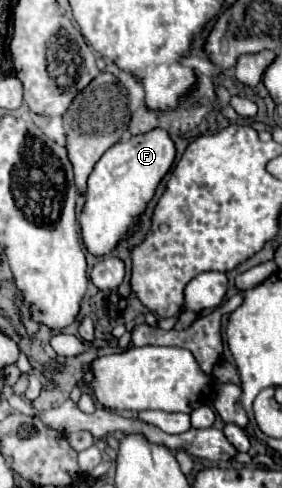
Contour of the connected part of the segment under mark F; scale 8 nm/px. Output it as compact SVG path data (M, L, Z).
M154 128L146 134L140 136L130 136L130 140L126 142L118 142L114 144L94 166L92 174L88 176L88 186L86 186L86 194L84 194L84 206L80 212L80 228L82 228L82 240L86 244L86 250L96 256L108 256L112 254L112 250L118 246L120 240L126 240L128 236L132 236L136 230L140 230L140 216L144 214L148 202L152 200L160 180L164 178L164 174L172 168L174 162L174 142L170 140L170 136L166 134L166 130L162 128Z

